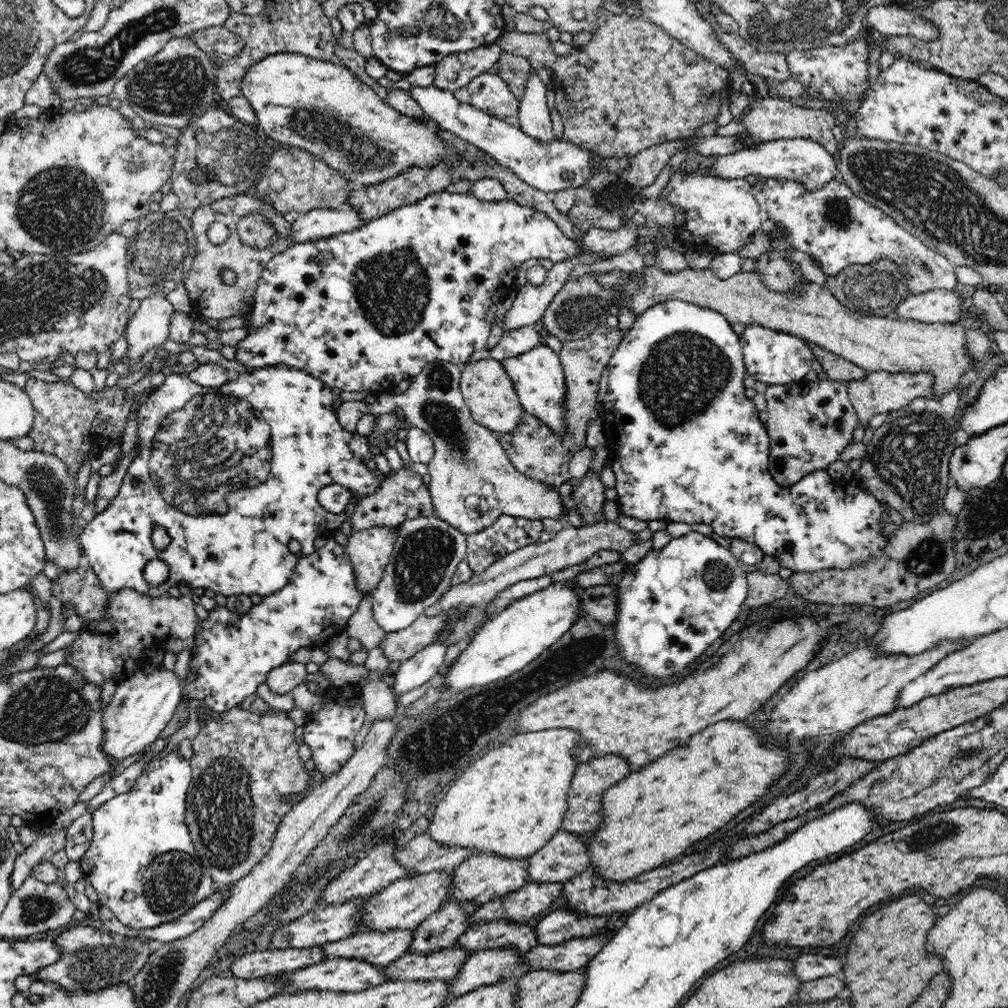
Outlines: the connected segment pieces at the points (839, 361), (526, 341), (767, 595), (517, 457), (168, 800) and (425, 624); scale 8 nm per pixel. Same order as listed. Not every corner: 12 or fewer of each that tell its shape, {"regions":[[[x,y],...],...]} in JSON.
{"regions":[[[814,343],[814,356],[832,381],[860,380],[869,371]],[[537,326],[504,331],[488,358],[502,362],[543,342]],[[760,570],[747,573],[745,608],[784,598],[788,581]],[[603,322],[562,343],[567,433],[525,412],[496,434],[518,472],[558,487],[585,445],[602,370],[620,341]],[[174,751],[92,813],[79,860],[128,928],[172,922],[217,886]],[[445,613],[387,633],[378,648],[405,661],[443,634]]]}

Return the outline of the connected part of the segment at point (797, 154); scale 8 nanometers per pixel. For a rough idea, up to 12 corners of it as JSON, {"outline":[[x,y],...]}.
{"outline":[[804,138],[720,156],[722,178],[787,178],[808,191],[838,173],[832,154]]}

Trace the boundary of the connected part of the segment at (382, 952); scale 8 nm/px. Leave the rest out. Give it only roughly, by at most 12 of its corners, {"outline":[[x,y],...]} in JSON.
{"outline":[[410,929],[358,931],[320,947],[324,958],[384,967],[406,953]]}

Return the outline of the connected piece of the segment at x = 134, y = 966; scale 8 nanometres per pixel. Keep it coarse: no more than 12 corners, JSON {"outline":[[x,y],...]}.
{"outline":[[83,923],[52,941],[60,958],[32,974],[60,991],[131,984],[151,938]]}

